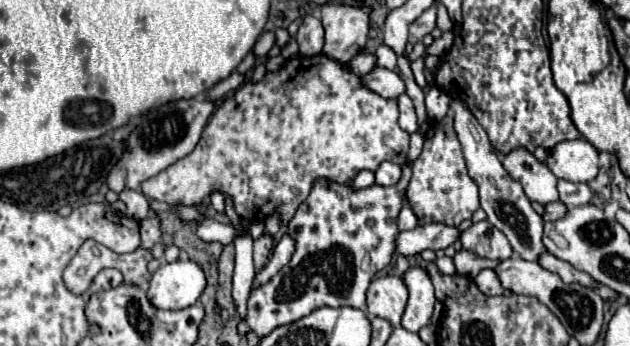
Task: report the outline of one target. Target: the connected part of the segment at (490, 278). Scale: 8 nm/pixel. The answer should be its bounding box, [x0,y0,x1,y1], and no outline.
[474,269,504,295]

